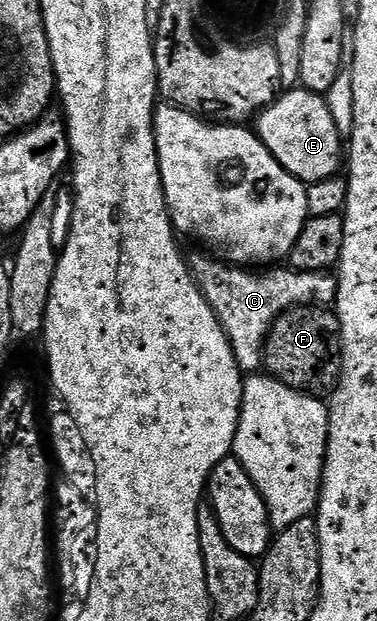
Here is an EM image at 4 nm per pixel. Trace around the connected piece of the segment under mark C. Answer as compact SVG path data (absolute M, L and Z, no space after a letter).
M208 256L191 257L192 276L206 302L210 302L234 350L234 358L241 373L252 374L261 367L267 332L281 313L301 306L335 305L338 280L328 272L298 272L288 266L276 266L271 270L249 270Z

